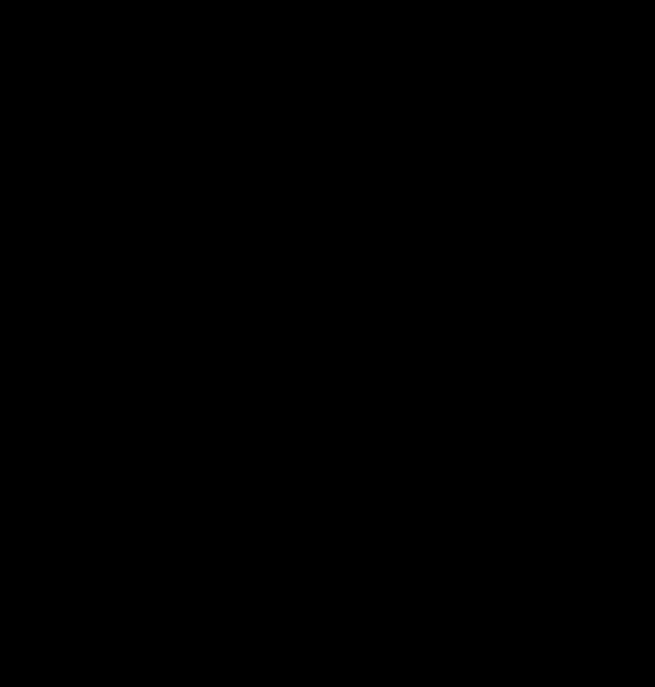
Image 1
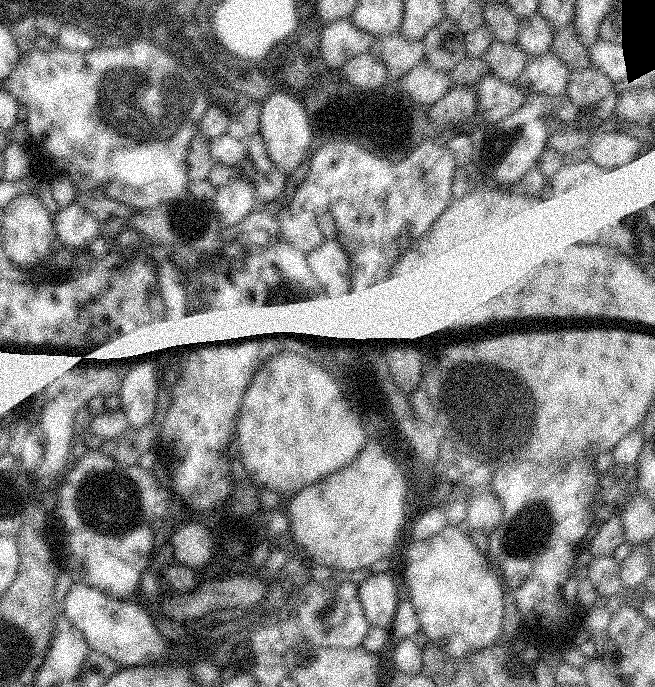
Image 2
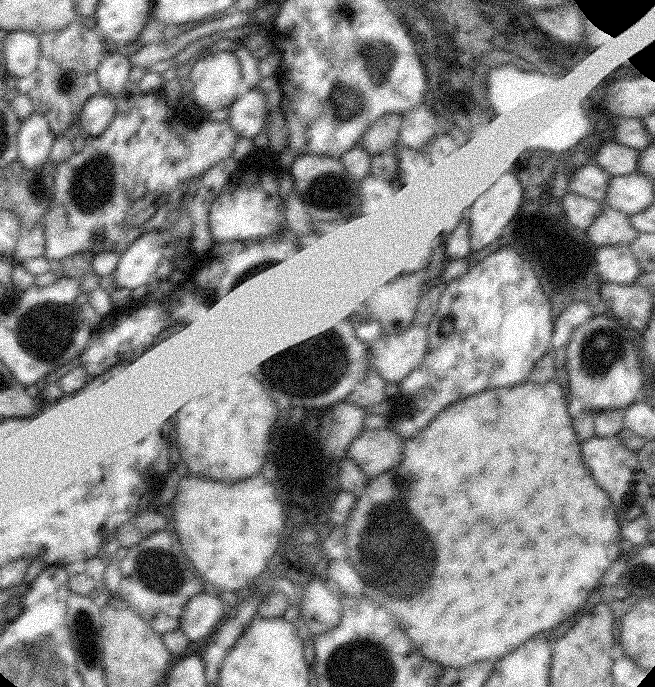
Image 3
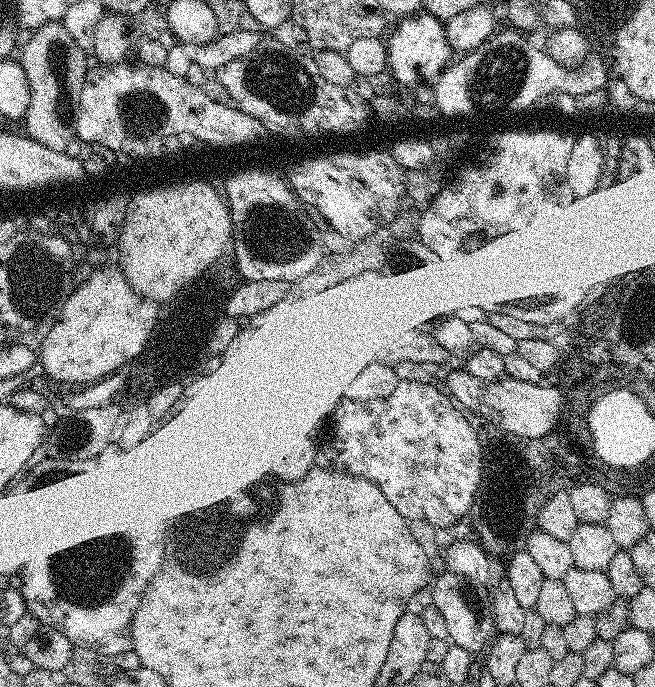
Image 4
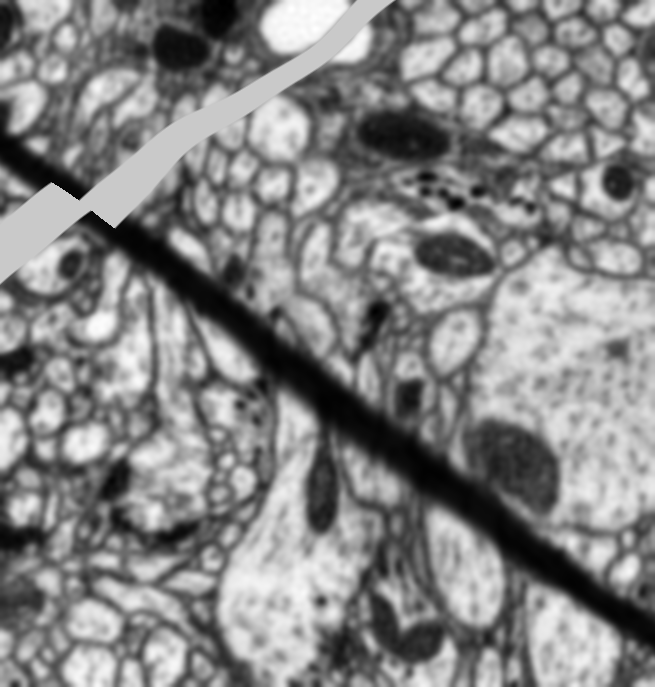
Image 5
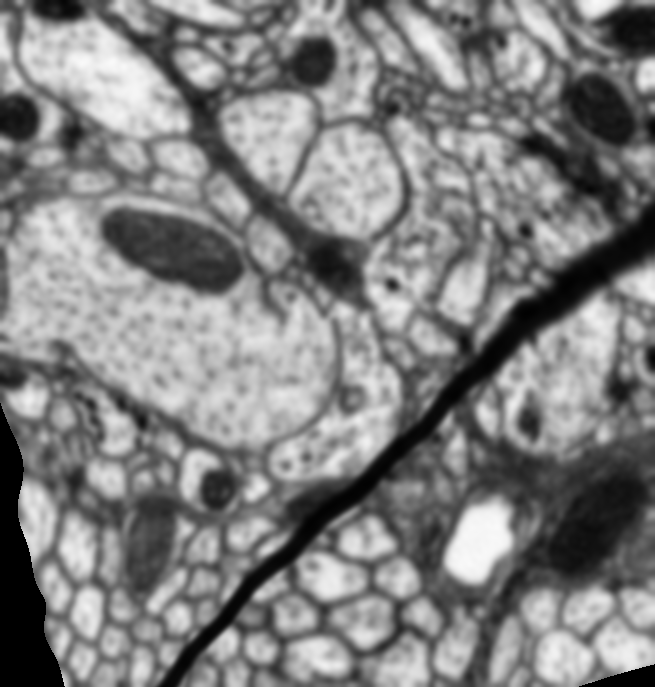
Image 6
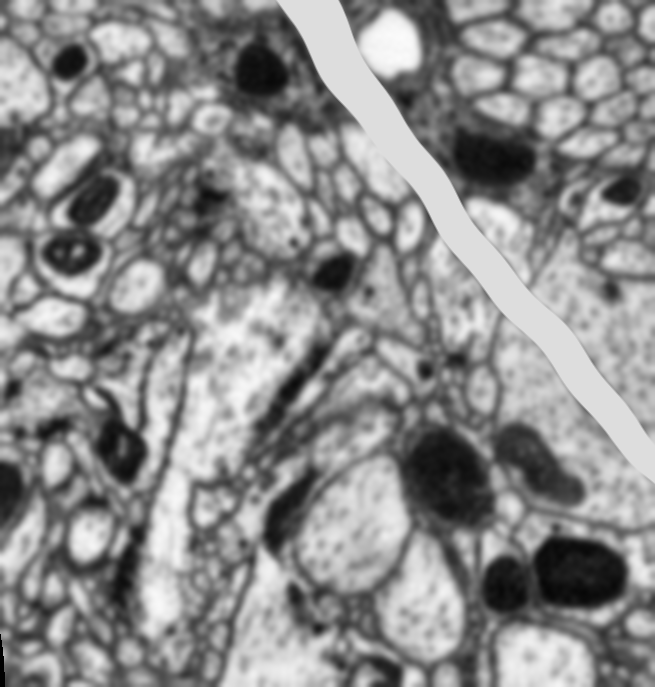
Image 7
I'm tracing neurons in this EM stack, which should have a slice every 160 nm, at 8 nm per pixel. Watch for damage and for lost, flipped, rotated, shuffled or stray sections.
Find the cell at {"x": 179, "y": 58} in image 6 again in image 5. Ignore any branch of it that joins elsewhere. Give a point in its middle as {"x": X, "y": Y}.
{"x": 488, "y": 671}

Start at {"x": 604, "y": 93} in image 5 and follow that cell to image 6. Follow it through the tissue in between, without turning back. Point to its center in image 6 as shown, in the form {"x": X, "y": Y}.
{"x": 206, "y": 581}

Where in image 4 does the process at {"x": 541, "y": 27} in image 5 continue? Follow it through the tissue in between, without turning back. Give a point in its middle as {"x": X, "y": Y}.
{"x": 608, "y": 625}

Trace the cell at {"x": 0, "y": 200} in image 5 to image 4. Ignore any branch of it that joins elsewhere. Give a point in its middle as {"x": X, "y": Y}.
{"x": 467, "y": 31}

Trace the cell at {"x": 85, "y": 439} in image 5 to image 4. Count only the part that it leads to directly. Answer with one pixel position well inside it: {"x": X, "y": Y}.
{"x": 186, "y": 20}

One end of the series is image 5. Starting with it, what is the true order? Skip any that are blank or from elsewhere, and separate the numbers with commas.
5, 7, 4, 3, 2, 6

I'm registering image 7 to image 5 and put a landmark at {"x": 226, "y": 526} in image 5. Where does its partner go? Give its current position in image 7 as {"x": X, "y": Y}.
{"x": 218, "y": 619}

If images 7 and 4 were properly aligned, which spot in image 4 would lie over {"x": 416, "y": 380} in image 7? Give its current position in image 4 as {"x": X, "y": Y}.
{"x": 284, "y": 297}

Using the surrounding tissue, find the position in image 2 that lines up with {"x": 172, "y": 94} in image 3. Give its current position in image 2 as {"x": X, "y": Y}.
{"x": 1, "y": 246}

